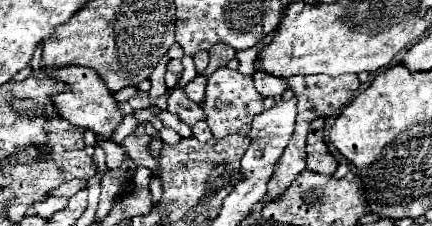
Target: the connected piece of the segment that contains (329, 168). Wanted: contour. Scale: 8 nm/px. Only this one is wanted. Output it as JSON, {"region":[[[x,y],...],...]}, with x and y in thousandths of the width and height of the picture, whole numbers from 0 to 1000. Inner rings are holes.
{"region":[[[745,513],[722,531],[713,575],[713,752],[741,770],[773,770],[782,717],[750,628],[750,531],[755,522]]]}

